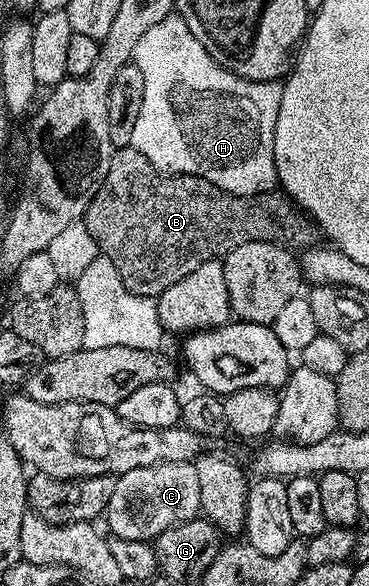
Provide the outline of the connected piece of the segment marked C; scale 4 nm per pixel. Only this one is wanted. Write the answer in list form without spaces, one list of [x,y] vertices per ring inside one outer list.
[[[195,462],[159,463],[146,465],[146,469],[130,469],[130,473],[117,478],[106,520],[115,538],[146,543],[156,540],[166,529],[195,519],[200,514],[200,490]]]

